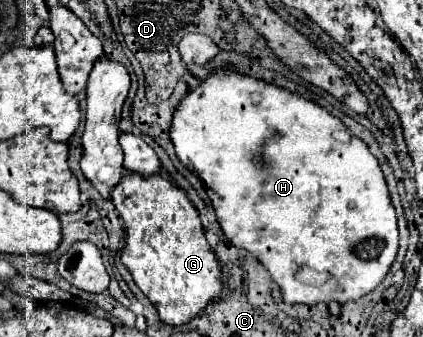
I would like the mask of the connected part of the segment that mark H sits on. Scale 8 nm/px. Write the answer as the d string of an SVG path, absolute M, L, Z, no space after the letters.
M227 68L227 70L215 72L211 78L201 82L197 90L191 90L181 100L181 104L175 110L169 136L173 140L173 146L175 146L175 152L177 152L179 160L203 180L227 240L233 246L251 252L267 268L271 278L277 282L285 304L291 304L291 306L297 306L297 304L315 306L319 302L323 302L323 304L329 304L329 302L345 304L349 300L359 300L361 296L373 292L383 282L383 278L387 276L387 272L389 272L389 268L391 268L391 264L397 256L397 246L399 244L397 244L395 208L391 204L383 172L377 164L377 158L369 152L367 144L361 142L357 136L353 136L341 120L333 118L327 110L323 110L315 102L309 102L309 100L305 100L297 94L291 94L291 92L283 90L283 88L265 84L261 80L243 76L243 74L233 72L231 68Z

